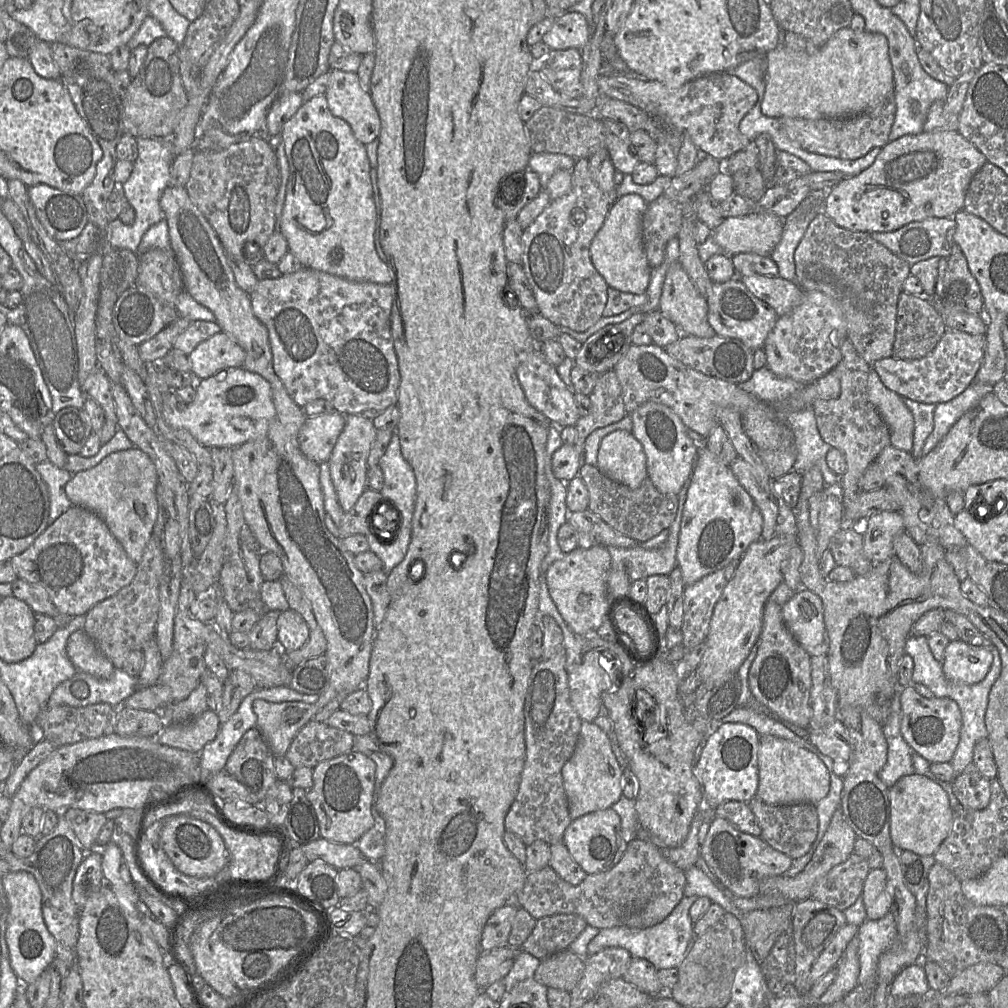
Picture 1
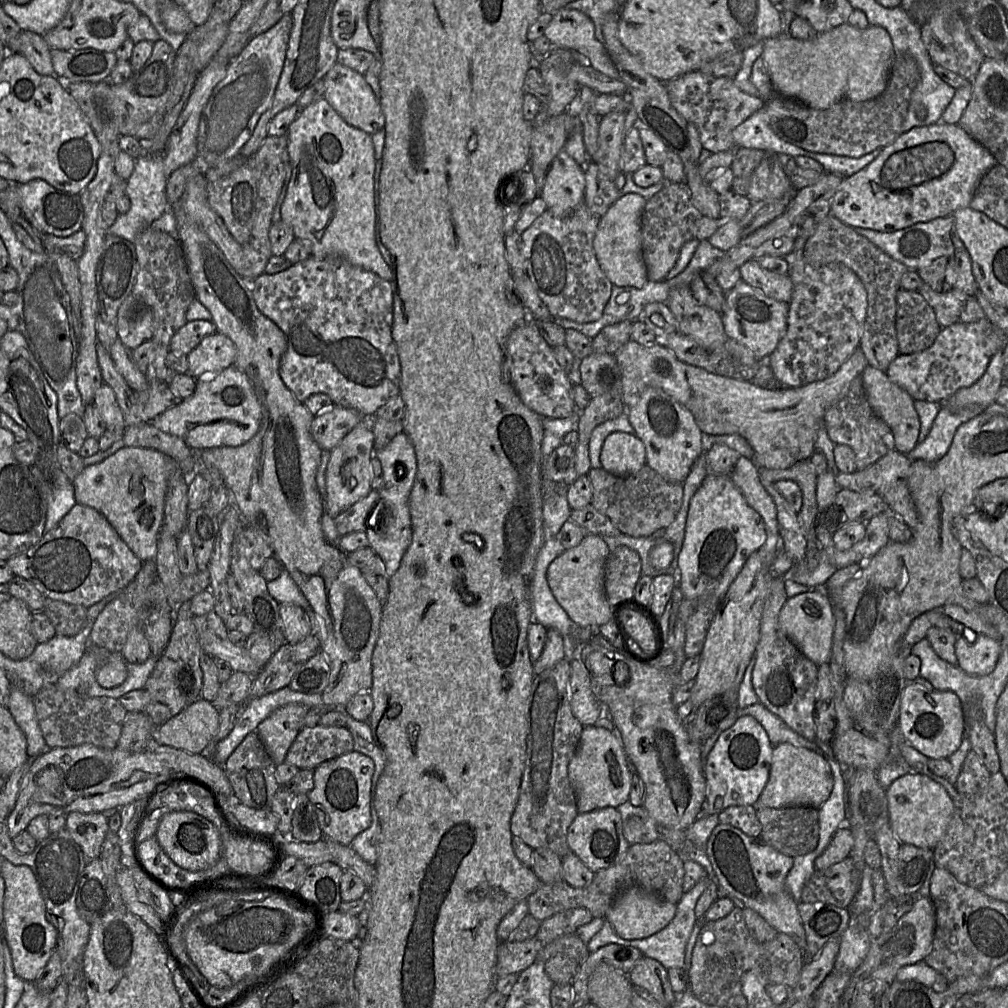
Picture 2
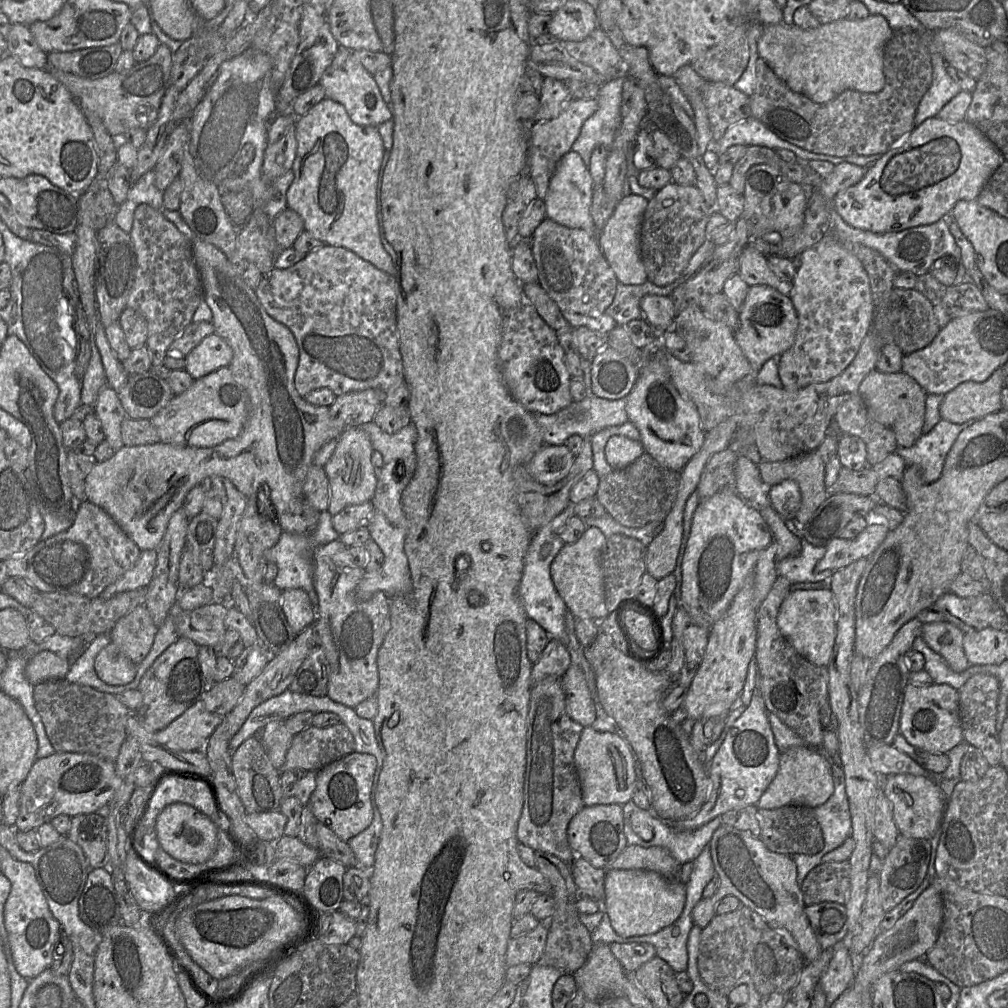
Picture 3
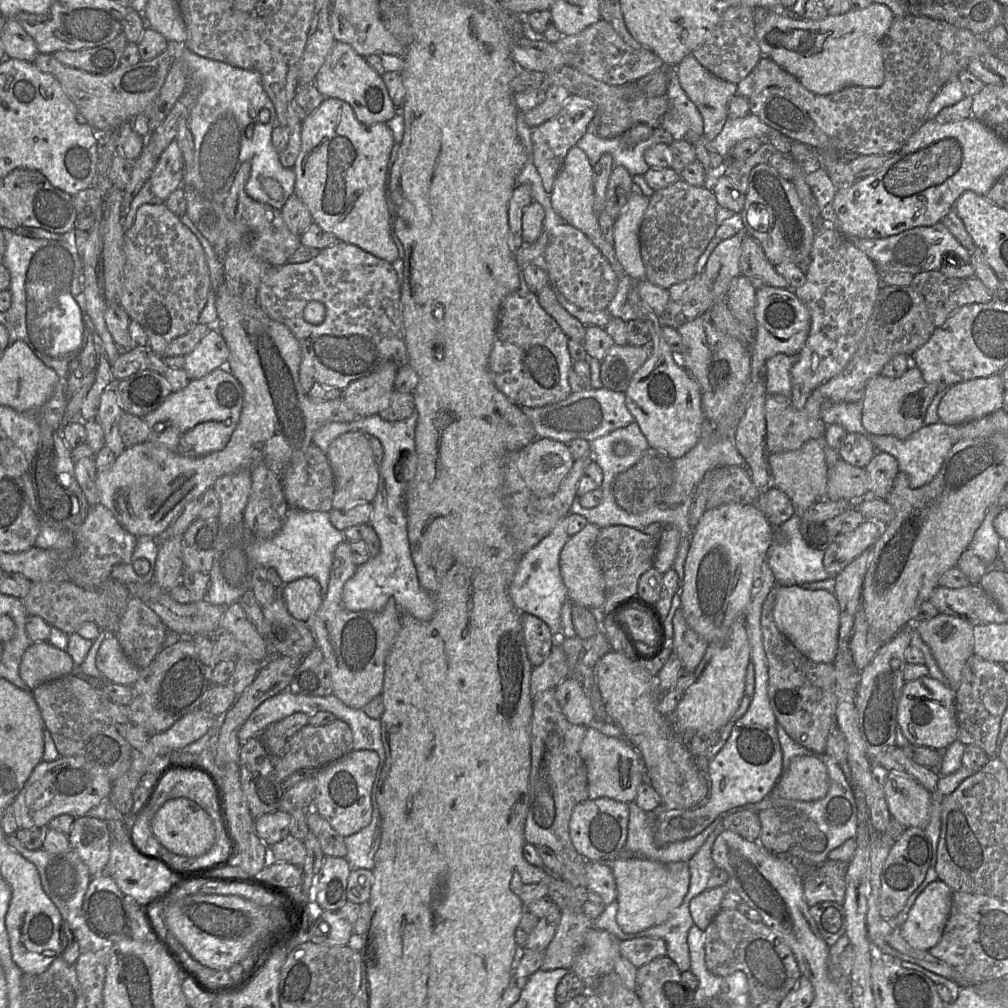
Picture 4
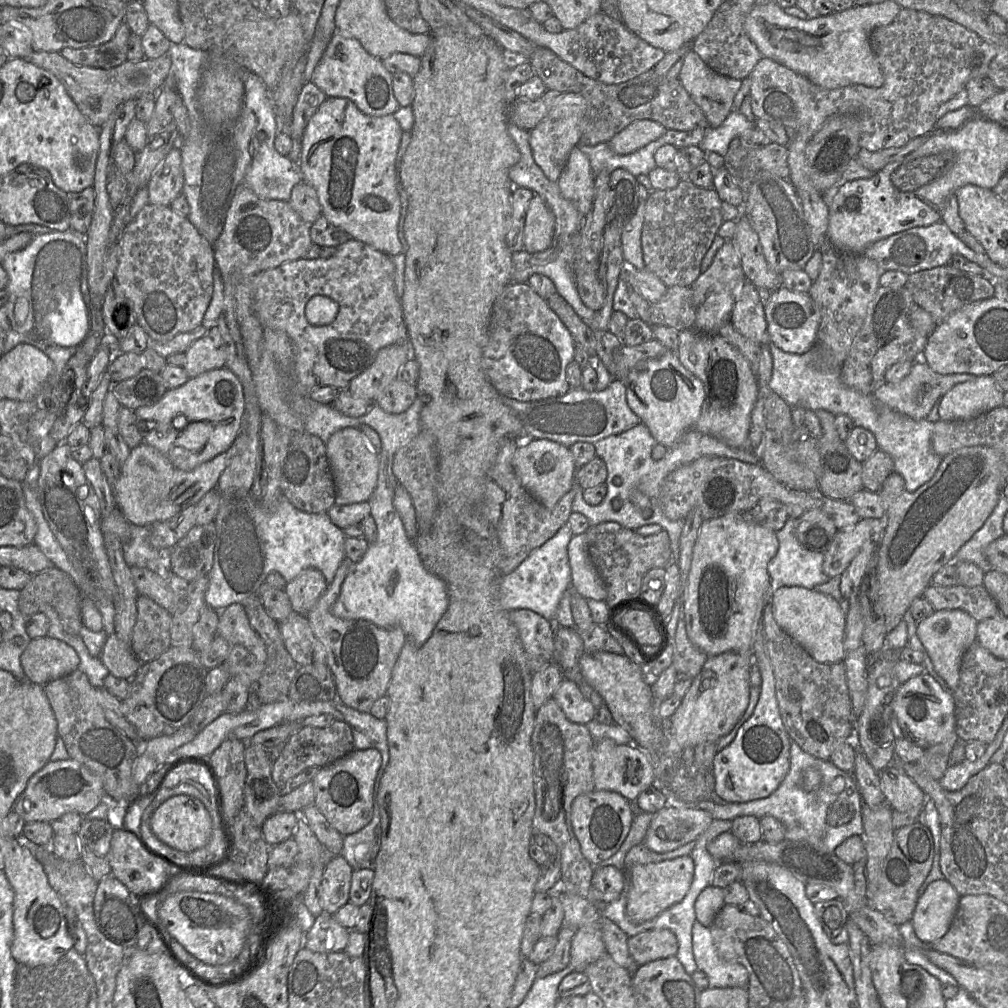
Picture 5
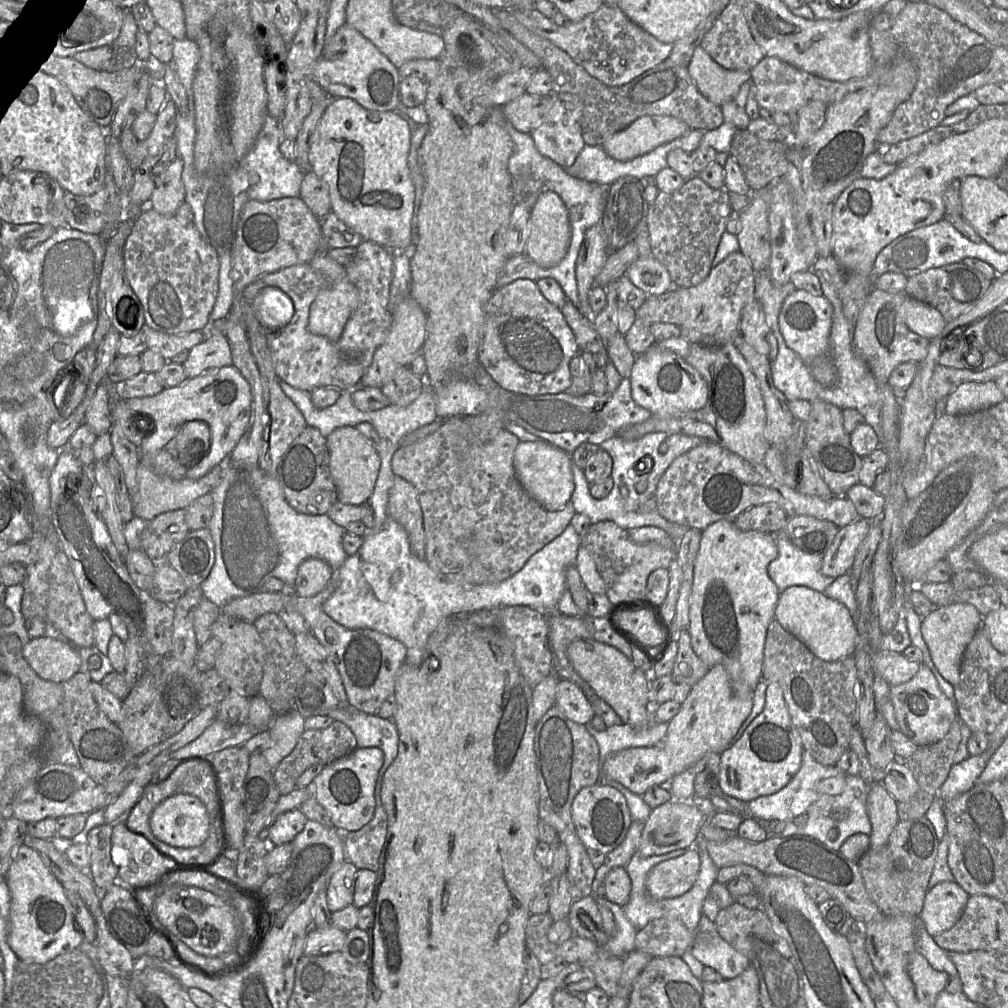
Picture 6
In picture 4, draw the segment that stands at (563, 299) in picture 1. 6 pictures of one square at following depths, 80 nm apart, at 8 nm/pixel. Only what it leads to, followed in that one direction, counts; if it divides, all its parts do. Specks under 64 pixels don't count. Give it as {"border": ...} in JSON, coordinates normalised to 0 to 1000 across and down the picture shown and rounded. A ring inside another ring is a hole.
{"border":[[[558,221],[548,228],[540,249],[546,283],[563,299],[584,310],[599,309],[608,297],[613,274],[603,258],[574,227]]]}

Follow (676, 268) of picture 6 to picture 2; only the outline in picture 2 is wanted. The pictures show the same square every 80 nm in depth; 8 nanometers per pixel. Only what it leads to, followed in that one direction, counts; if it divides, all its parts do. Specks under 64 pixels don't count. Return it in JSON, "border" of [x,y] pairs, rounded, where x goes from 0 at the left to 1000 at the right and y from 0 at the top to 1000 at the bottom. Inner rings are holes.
{"border":[[[662,182],[641,201],[636,215],[637,254],[643,277],[657,280],[670,264],[677,244],[690,235],[693,219],[697,213],[688,204],[681,182]]]}

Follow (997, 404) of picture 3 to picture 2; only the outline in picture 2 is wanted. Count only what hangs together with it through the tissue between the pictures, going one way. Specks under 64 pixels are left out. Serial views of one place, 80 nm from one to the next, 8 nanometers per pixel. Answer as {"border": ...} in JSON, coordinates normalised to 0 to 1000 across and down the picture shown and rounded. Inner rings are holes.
{"border":[[[988,349],[982,356],[976,371],[964,382],[950,386],[936,400],[943,408],[971,401],[979,404],[988,399],[995,378],[995,349]]]}

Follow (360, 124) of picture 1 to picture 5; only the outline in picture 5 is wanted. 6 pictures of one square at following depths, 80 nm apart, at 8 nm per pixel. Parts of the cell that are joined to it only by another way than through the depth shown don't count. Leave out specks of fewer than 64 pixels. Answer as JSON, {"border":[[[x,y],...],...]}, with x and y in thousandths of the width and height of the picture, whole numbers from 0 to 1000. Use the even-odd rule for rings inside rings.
{"border":[[[332,33],[329,37],[319,59],[313,66],[309,77],[309,80],[319,89],[324,96],[345,97],[350,100],[354,107],[361,113],[372,116],[390,114],[398,106],[391,95],[389,79],[390,73],[381,66],[378,59],[366,54],[354,39],[340,36],[337,33]]]}

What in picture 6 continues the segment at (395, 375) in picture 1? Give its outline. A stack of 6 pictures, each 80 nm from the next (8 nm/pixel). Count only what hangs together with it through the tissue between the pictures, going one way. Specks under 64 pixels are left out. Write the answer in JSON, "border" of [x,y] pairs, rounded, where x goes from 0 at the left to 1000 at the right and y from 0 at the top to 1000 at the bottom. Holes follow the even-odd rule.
{"border":[[[360,238],[353,245],[352,256],[341,264],[345,277],[354,287],[356,301],[334,338],[310,331],[306,327],[308,304],[314,293],[325,284],[324,277],[307,261],[263,272],[243,285],[241,294],[245,300],[250,300],[263,285],[277,286],[291,299],[293,310],[286,321],[276,327],[267,328],[261,325],[273,370],[278,378],[306,389],[316,384],[333,384],[339,388],[355,383],[360,370],[369,359],[372,347],[381,340],[389,322],[390,310],[385,307],[385,301],[390,277],[390,256],[386,247],[371,240]]]}

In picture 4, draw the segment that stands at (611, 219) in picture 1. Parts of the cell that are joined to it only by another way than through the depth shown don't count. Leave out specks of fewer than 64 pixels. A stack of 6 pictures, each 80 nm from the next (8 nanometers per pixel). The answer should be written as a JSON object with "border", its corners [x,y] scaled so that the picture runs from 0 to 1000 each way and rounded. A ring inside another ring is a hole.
{"border":[[[627,192],[609,219],[608,246],[618,269],[627,278],[640,277],[641,268],[635,252],[635,225],[644,202],[639,193]]]}

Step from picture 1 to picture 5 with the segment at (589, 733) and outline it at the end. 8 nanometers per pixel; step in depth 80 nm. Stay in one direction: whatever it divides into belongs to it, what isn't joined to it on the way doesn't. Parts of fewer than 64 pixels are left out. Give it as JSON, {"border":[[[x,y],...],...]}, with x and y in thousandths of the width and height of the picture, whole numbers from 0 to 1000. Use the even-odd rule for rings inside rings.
{"border":[[[606,733],[589,736],[587,745],[589,784],[612,786],[624,796],[630,796],[636,785],[646,780],[650,764],[643,747],[629,738],[612,738]]]}

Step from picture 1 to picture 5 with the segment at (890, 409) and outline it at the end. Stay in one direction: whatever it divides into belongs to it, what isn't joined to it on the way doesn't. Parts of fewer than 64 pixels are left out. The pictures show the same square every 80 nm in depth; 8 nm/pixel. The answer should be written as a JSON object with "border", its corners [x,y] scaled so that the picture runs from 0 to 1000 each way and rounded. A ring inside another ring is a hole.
{"border":[[[911,356],[905,360],[903,369],[899,374],[888,380],[876,379],[866,388],[865,392],[874,401],[906,417],[914,417],[924,408],[932,394],[935,394],[949,380],[964,377],[968,373],[971,372],[960,370],[932,371],[927,369],[915,356]]]}

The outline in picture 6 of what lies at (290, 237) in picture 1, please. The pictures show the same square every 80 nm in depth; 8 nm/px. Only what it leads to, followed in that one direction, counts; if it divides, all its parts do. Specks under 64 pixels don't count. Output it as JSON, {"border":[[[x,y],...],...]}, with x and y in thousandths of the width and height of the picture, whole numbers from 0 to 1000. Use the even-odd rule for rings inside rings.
{"border":[[[345,96],[329,97],[309,136],[307,163],[326,187],[328,209],[361,238],[389,249],[404,249],[408,242],[408,219],[412,185],[405,156],[408,147],[405,121],[394,110],[370,110]]]}

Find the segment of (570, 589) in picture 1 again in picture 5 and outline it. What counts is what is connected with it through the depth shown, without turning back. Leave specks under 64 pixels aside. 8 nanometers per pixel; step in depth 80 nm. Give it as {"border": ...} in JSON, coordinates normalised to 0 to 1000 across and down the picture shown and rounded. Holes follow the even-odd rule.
{"border":[[[581,529],[567,533],[563,549],[566,563],[566,582],[580,594],[600,595],[601,582],[585,554]]]}

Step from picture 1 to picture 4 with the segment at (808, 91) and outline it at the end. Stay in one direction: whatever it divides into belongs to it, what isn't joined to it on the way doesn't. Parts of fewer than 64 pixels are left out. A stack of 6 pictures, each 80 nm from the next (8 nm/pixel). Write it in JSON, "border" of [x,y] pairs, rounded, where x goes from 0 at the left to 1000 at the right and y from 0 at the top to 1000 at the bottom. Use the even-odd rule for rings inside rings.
{"border":[[[873,3],[854,10],[843,9],[835,15],[820,15],[813,20],[785,18],[764,11],[758,21],[749,25],[749,33],[756,56],[787,74],[803,90],[821,94],[844,84],[877,83],[875,40],[887,19],[884,9]]]}

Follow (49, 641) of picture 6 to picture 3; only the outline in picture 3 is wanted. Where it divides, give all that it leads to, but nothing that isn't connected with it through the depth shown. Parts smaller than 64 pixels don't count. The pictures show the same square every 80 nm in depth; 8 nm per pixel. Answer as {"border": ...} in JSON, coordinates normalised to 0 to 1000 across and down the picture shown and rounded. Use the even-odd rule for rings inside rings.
{"border":[[[44,645],[28,656],[25,671],[33,681],[44,676],[61,675],[66,670],[69,660],[68,653],[62,653],[49,645]]]}

